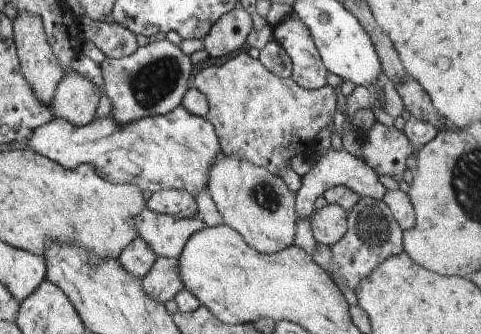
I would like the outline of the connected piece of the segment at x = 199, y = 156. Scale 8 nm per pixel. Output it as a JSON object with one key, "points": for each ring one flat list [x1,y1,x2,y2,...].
{"points":[[182,104,166,115,151,115,128,125,118,125,111,115,82,127,54,118,34,130,27,147,69,169,93,164,110,183,136,185,151,193,184,190,193,196,207,190,212,163,222,152,214,125]]}

